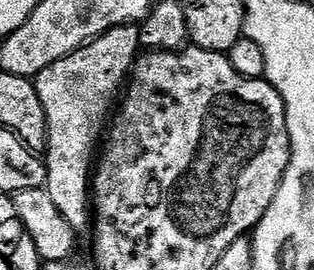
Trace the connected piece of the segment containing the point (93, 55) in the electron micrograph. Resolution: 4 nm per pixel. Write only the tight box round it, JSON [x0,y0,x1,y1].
[34,23,140,230]

